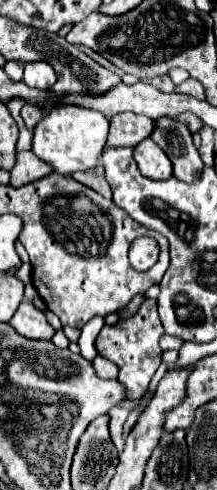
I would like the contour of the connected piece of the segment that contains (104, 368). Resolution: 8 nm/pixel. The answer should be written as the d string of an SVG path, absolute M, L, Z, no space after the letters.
M97 356L97 358L93 360L93 366L95 366L95 372L97 372L101 378L117 378L117 366L105 362L103 356Z

